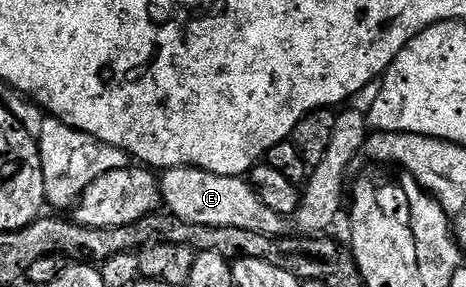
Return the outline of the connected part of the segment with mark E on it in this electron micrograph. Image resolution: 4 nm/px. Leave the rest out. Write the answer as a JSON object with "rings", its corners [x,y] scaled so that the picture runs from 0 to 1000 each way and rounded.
{"rings":[[[373,578],[356,589],[341,631],[352,728],[384,767],[470,794],[530,794],[530,808],[588,822],[605,812],[605,749],[582,739],[524,617],[470,613],[425,578]]]}

